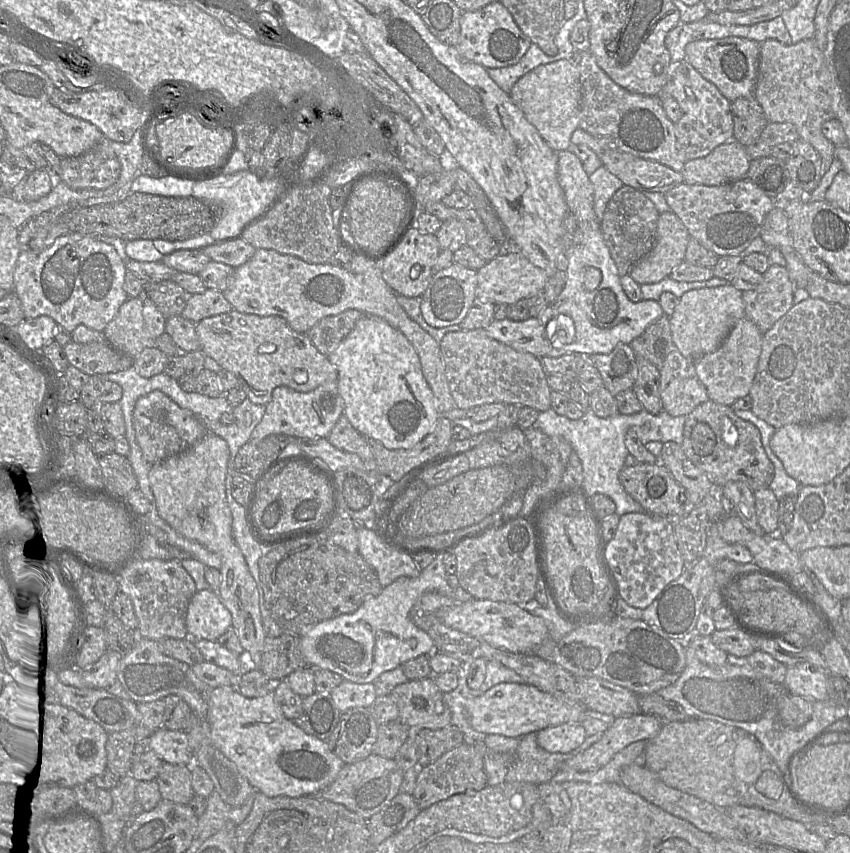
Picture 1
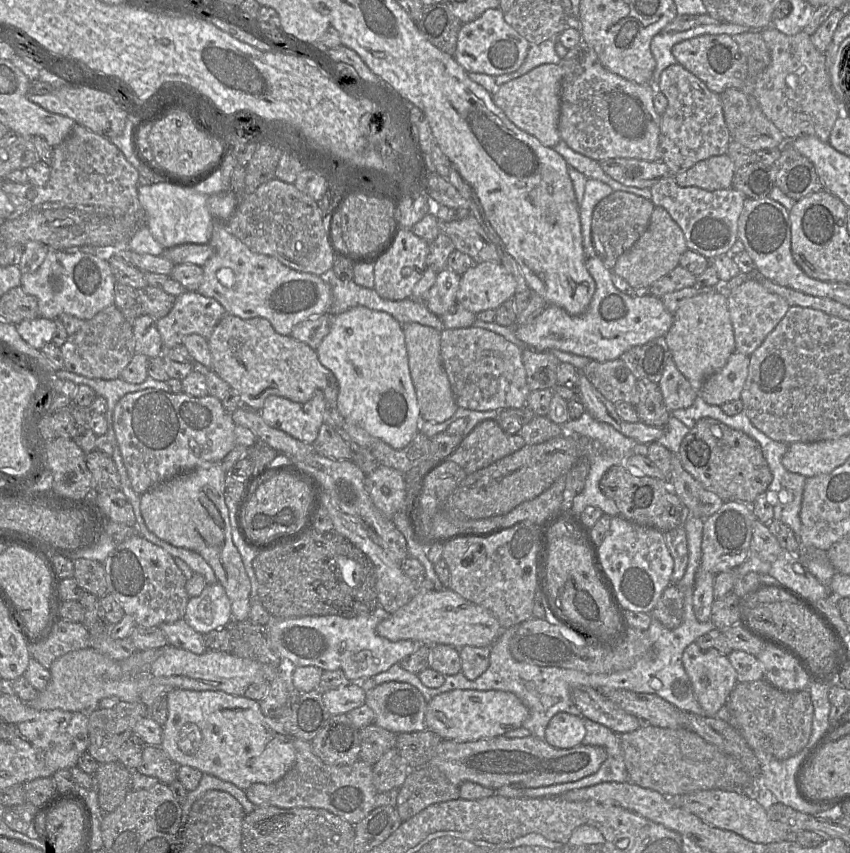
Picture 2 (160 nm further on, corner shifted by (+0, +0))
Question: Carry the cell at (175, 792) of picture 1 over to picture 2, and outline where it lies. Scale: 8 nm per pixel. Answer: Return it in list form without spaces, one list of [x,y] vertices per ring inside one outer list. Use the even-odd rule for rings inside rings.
[[[145,745],[142,760],[135,771],[156,777],[159,782],[170,785],[178,780],[179,766],[161,749],[160,746]]]

